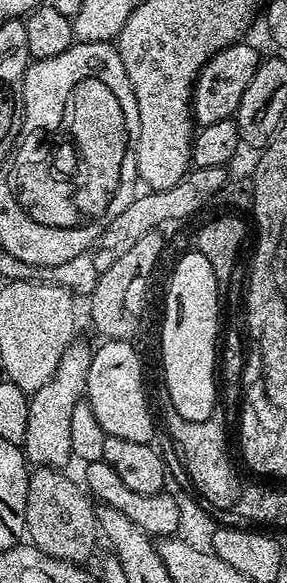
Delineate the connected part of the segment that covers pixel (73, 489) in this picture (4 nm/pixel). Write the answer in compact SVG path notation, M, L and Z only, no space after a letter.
M42 466L34 469L29 475L27 488L27 512L25 513L25 533L28 541L43 551L48 558L57 558L61 562L74 564L88 563L93 549L99 541L97 529L97 511L92 497L83 489L80 481L72 482L65 475L66 471L52 466Z

